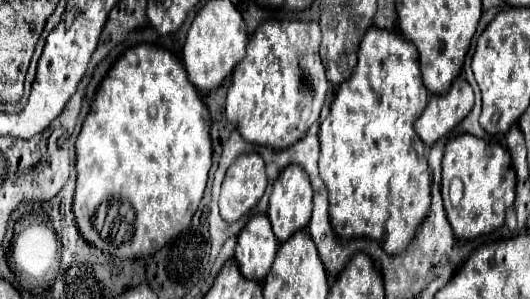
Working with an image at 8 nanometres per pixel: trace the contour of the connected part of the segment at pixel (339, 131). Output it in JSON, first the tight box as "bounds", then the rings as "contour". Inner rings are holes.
{"bounds":[320,27,432,253],"contour":[[[370,27],[368,33],[364,35],[362,43],[360,43],[360,51],[358,51],[358,65],[354,69],[354,73],[350,75],[348,81],[344,81],[336,93],[336,99],[330,107],[328,117],[320,123],[320,175],[326,183],[328,189],[328,197],[330,197],[330,221],[332,221],[332,229],[336,233],[338,239],[374,239],[382,245],[382,249],[386,249],[388,253],[404,253],[406,247],[410,245],[412,237],[416,235],[418,227],[422,225],[424,217],[428,215],[430,209],[430,183],[432,183],[432,173],[428,169],[428,161],[424,157],[424,143],[418,137],[418,133],[414,131],[414,123],[416,119],[422,115],[424,107],[428,103],[428,89],[422,83],[422,73],[420,73],[420,57],[418,57],[418,49],[414,43],[406,43],[406,39],[391,31],[384,29],[376,29]]]}

